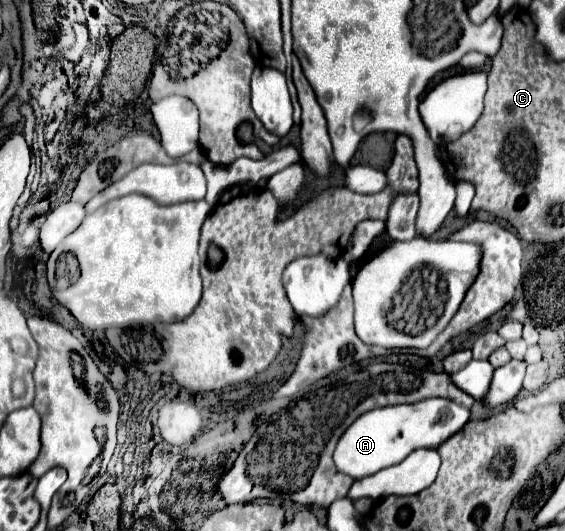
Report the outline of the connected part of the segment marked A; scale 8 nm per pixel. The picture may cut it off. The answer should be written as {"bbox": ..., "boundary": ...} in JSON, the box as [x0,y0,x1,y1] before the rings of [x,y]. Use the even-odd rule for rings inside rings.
{"bbox":[335,398,469,480],"boundary":[[[429,398],[415,404],[397,404],[375,408],[361,414],[341,436],[335,446],[335,468],[353,480],[371,476],[383,468],[389,468],[407,458],[417,448],[437,448],[455,432],[459,432],[469,420],[469,408],[461,408],[445,398]]]}

